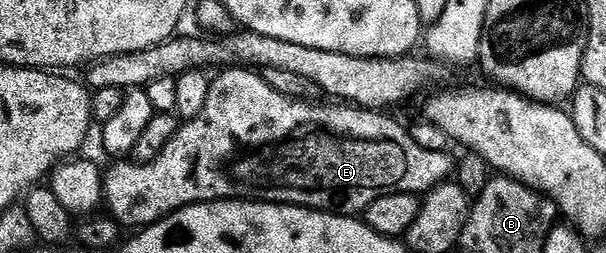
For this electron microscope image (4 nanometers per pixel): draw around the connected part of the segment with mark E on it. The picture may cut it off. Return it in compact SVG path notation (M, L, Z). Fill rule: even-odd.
M226 67L220 74L212 77L207 102L203 106L203 110L199 110L199 114L195 118L186 120L180 125L177 133L167 142L158 157L146 164L113 162L110 163L113 165L109 169L107 167L104 169L105 194L103 204L106 209L109 207L107 209L108 215L116 220L122 229L129 230L129 228L133 228L132 230L140 230L148 228L150 224L158 224L164 216L170 216L172 212L178 212L180 208L188 208L191 204L216 204L218 200L243 200L263 204L290 204L296 208L308 208L315 212L332 212L334 216L357 218L368 212L371 205L381 196L389 196L394 192L395 194L411 194L421 198L432 192L434 188L441 187L454 175L455 160L449 157L450 153L448 151L423 150L423 146L419 146L419 142L415 142L412 131L387 117L390 115L356 106L337 106L341 108L313 107L317 106L303 99L293 99L277 90L273 90L261 75L248 67Z

